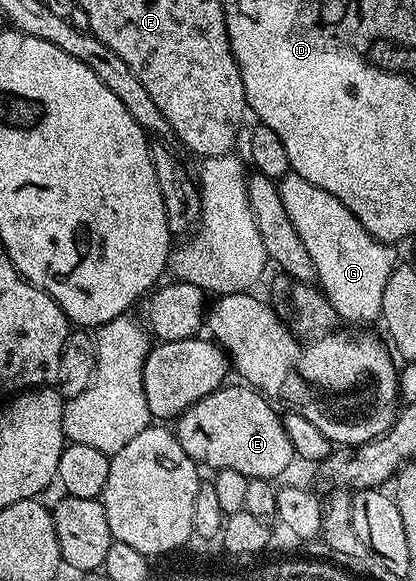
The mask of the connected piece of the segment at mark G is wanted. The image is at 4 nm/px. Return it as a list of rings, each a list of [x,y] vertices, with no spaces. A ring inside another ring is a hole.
[[[288,173],[277,184],[285,212],[309,251],[309,257],[313,257],[318,286],[340,320],[371,323],[375,319],[376,322],[383,313],[385,285],[397,266],[396,248],[374,239],[341,200],[325,189],[317,189],[317,185],[305,181],[305,177]]]

